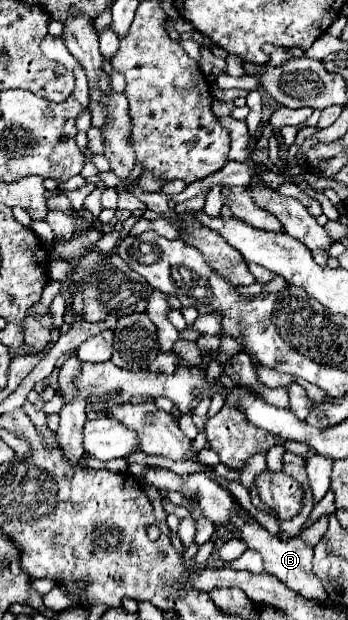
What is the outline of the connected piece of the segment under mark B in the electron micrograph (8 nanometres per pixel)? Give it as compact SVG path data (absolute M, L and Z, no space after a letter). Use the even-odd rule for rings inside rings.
M236 504L236 512L232 512L232 524L236 528L240 528L242 540L248 544L250 550L260 552L260 556L264 558L264 570L268 574L274 574L280 582L284 582L288 588L292 588L296 594L304 596L306 600L316 600L320 604L326 602L326 590L320 584L320 578L312 572L312 548L310 544L306 544L300 536L282 540L278 534L270 534L262 524L258 524L252 516L248 514L240 514L242 506Z

